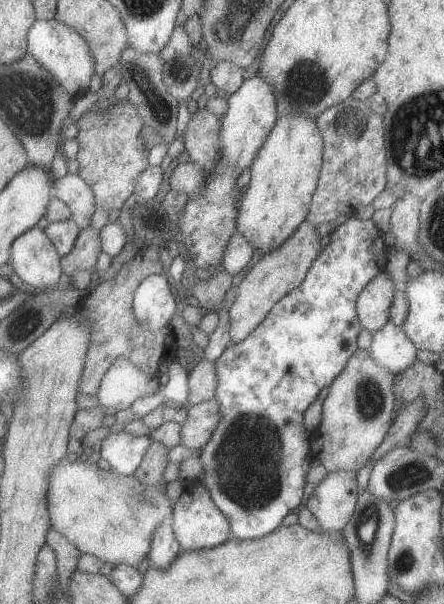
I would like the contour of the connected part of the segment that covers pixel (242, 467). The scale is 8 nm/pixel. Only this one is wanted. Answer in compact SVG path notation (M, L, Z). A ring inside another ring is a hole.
M350 215L345 223L340 227L336 227L329 235L332 239L331 242L319 253L301 285L287 293L273 307L273 310L265 317L265 320L245 340L237 344L230 344L214 363L216 393L213 399L219 405L220 419L215 432L201 451L200 459L205 471L205 476L201 483L207 489L211 500L217 505L217 508L230 521L234 538L251 540L268 535L282 526L283 519L291 511L297 511L304 503L304 488L309 483L308 477L312 459L311 433L305 429L304 425L305 411L316 399L323 396L326 390L335 382L335 379L347 366L353 353L358 349L357 338L361 330L356 311L358 296L365 288L365 285L368 285L369 281L382 272L388 264L388 249L384 243L383 234L379 232L379 229L373 224L371 219L361 221L356 219L354 215Z

